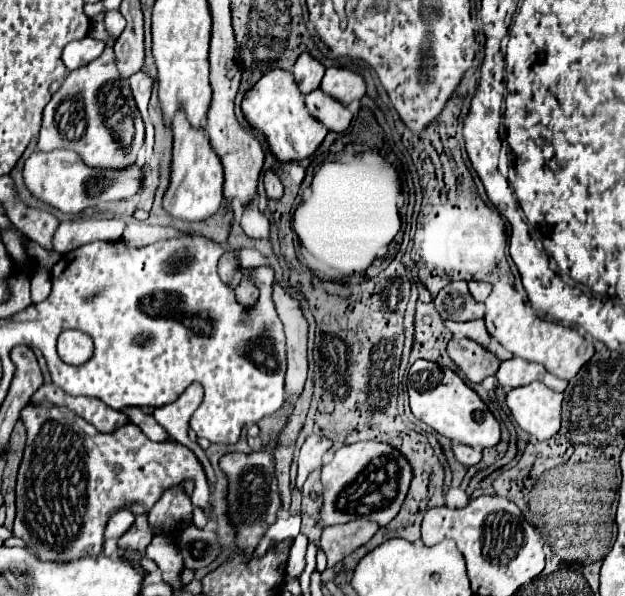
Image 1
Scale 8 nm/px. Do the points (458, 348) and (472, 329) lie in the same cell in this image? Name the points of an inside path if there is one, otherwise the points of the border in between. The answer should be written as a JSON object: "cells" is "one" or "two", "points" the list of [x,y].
{"cells":"two","points":[[454,336],[472,339],[485,347],[485,349],[496,353],[497,357],[500,357],[502,360]]}

